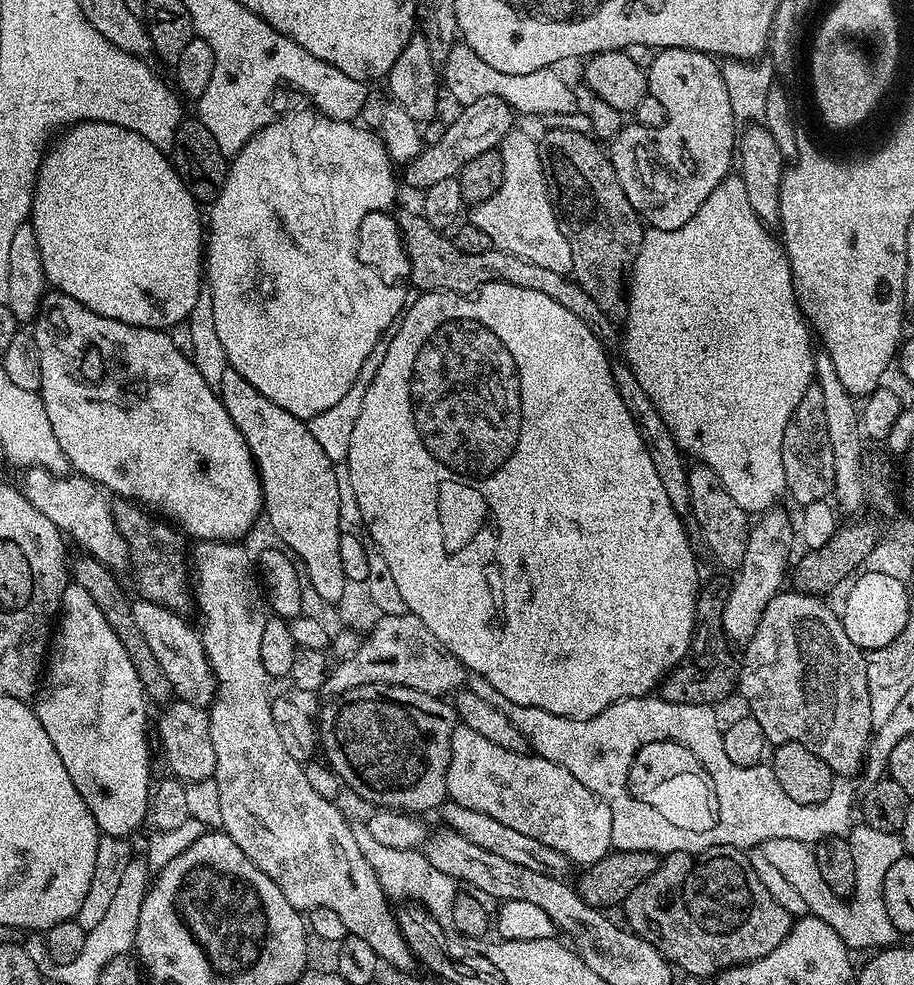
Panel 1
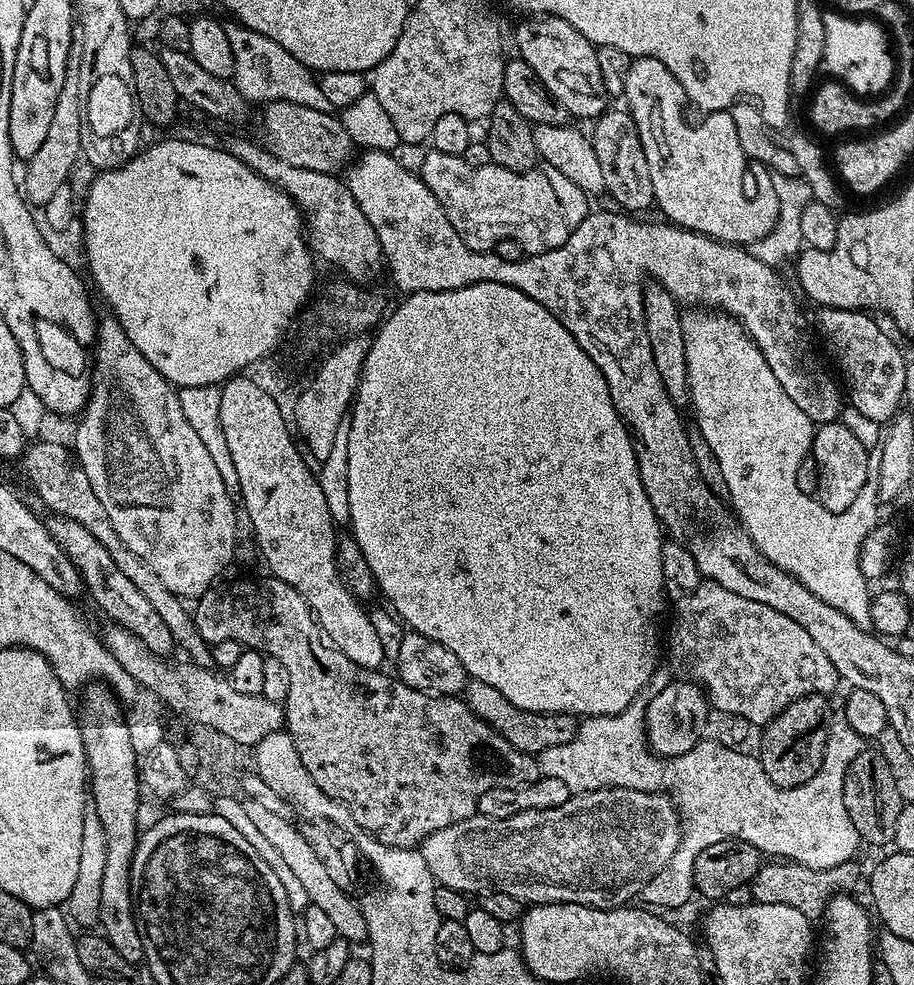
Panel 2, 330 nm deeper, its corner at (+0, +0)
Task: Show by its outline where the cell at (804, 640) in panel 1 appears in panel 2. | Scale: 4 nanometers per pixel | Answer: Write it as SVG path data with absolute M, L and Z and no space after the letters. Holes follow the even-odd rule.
M704 580L694 591L679 599L668 640L666 636L666 664L672 669L673 677L700 685L709 705L715 711L717 708L717 713L741 716L753 726L763 726L795 700L813 694L832 694L836 684L841 683L834 662L822 654L818 642L814 642L794 618L786 618L786 614L762 602L750 602L750 598L733 594L726 586L718 586L712 580Z

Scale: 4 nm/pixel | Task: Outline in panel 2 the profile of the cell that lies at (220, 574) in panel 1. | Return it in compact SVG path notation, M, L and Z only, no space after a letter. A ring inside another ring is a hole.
M115 318L107 319L96 325L88 403L75 421L74 460L86 470L86 478L90 478L90 486L94 486L94 494L98 494L98 502L102 502L118 538L176 596L198 598L221 579L224 567L236 556L238 504L227 493L217 464L197 431L186 422L177 389L138 354L138 346L126 338L120 323Z

